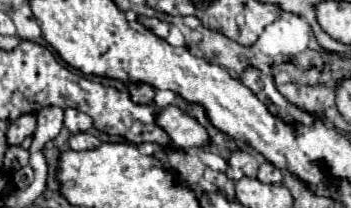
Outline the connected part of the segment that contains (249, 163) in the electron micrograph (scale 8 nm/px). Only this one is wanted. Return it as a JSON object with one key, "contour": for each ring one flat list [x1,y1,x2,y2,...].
{"contour":[[234,151,228,159,228,169,226,169,226,175,230,179,240,179,244,175,248,177,256,177,258,173,258,159,250,153,244,153,244,151]]}

